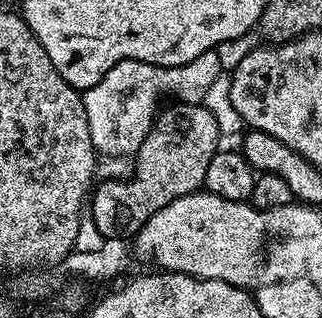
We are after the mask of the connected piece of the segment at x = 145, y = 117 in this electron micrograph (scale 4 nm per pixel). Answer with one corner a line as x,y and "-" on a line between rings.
214,49
178,67
160,67
138,59
121,60
104,78
83,93
89,134
95,151
102,156
135,155
150,132
158,112
158,100
164,96
185,104
203,103
213,82
222,73
221,53

